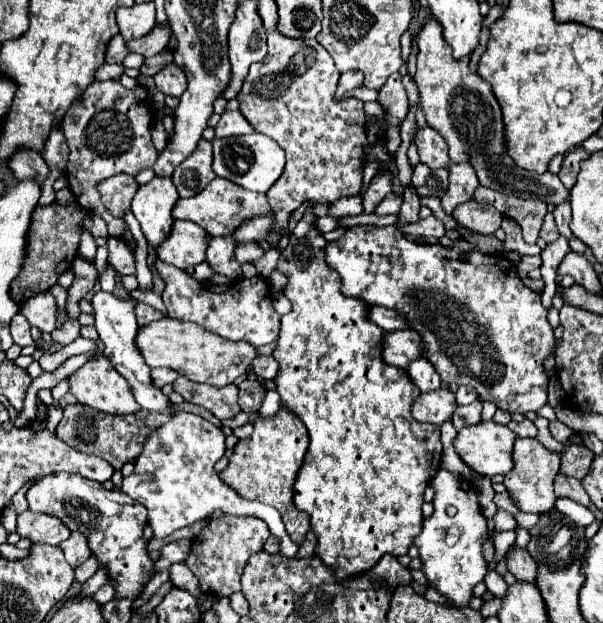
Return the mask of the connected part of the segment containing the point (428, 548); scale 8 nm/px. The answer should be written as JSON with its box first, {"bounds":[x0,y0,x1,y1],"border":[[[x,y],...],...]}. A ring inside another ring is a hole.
{"bounds":[414,469,488,607],"border":[[[440,469],[430,481],[430,487],[434,489],[434,513],[424,519],[422,533],[414,539],[414,545],[420,551],[420,559],[424,563],[422,571],[426,573],[430,587],[446,595],[452,605],[462,607],[470,601],[472,587],[480,583],[488,571],[482,555],[482,543],[488,535],[486,519],[478,505],[478,493],[470,481],[456,479],[450,471]],[[448,505],[454,505],[458,509],[454,517],[446,515]]]}

